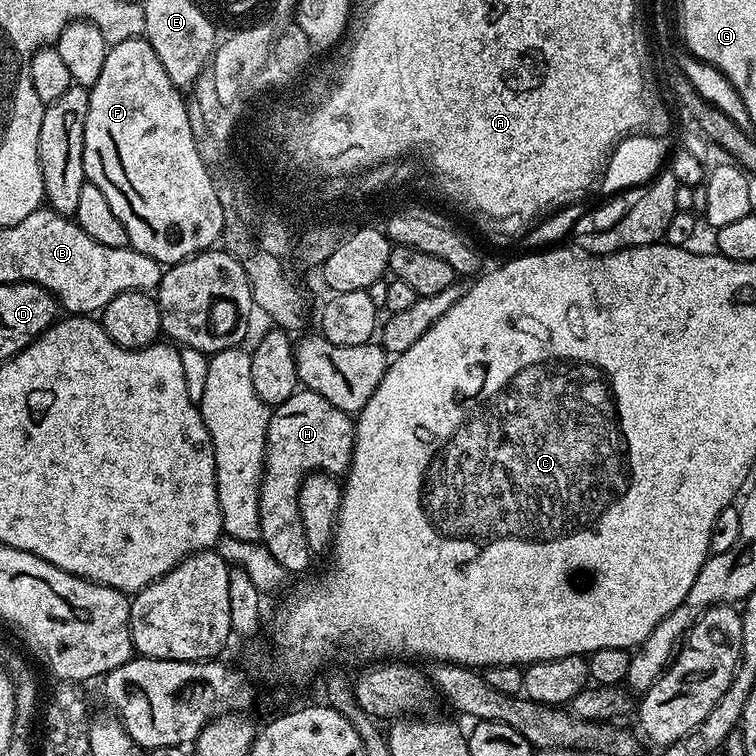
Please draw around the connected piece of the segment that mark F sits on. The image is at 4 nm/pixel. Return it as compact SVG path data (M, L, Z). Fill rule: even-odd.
M147 38L123 40L111 45L106 54L106 62L102 62L102 74L98 74L98 82L94 82L88 89L88 97L90 98L90 111L86 114L86 130L84 131L84 179L87 183L98 186L98 190L102 190L106 202L110 202L110 210L114 210L118 222L122 222L122 226L126 226L130 247L154 258L161 266L177 264L195 253L209 251L215 245L212 243L215 240L217 243L224 235L222 202L218 202L214 182L211 180L208 165L202 155L201 145L196 142L190 128L193 117L190 115L185 97L170 82L166 70L162 70L162 62L158 62L158 54L154 54Z

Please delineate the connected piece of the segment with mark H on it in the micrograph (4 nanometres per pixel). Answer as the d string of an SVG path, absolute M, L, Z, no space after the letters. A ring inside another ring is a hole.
M297 390L286 402L271 409L272 417L266 430L266 450L264 451L264 473L260 479L258 498L258 518L260 519L259 543L274 556L274 560L284 568L285 573L304 572L308 563L314 560L314 553L308 549L306 530L302 530L302 514L298 514L298 490L302 482L312 472L329 472L337 478L348 471L354 450L356 425L349 413L338 410L322 394L307 390Z

